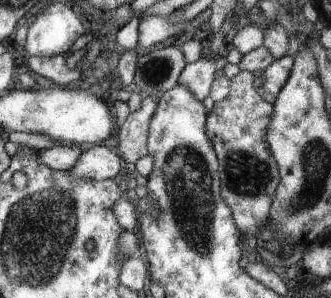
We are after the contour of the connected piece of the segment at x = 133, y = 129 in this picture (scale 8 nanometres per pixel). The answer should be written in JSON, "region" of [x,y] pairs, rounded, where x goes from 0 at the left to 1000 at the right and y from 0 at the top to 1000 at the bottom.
{"region":[[[432,322],[432,349],[420,369],[393,376],[366,430],[360,430],[360,477],[347,510],[378,550],[411,547],[444,510],[444,443],[456,389],[468,383],[477,336],[456,322]]]}

